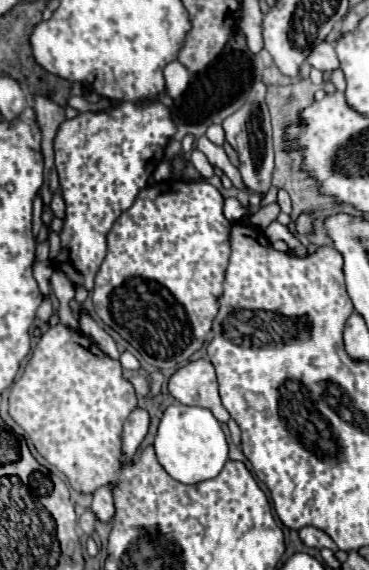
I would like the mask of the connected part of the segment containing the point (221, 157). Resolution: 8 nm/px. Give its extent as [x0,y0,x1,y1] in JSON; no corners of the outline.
[196,137,248,192]

